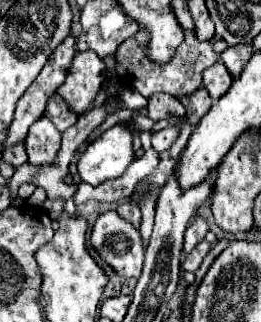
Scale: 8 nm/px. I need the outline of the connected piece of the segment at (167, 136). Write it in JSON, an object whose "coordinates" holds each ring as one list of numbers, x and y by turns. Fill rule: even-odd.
{"coordinates":[[166,127,166,129,156,131,156,133,152,135,152,147,154,147,158,153,170,149,170,147,174,145,174,141,178,139,178,133,180,133,178,127]]}

